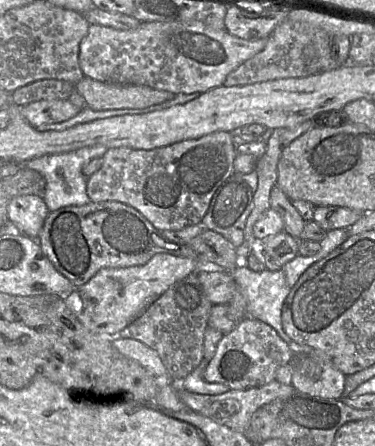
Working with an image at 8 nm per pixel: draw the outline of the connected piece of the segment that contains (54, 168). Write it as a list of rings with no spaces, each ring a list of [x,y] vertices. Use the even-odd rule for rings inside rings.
[[[104,146],[83,147],[67,153],[34,158],[22,163],[21,166],[35,170],[43,175],[46,180],[46,187],[42,199],[48,210],[54,212],[67,206],[83,206],[91,202],[86,191],[87,177],[83,175],[82,168],[92,159],[102,158],[106,150]]]

